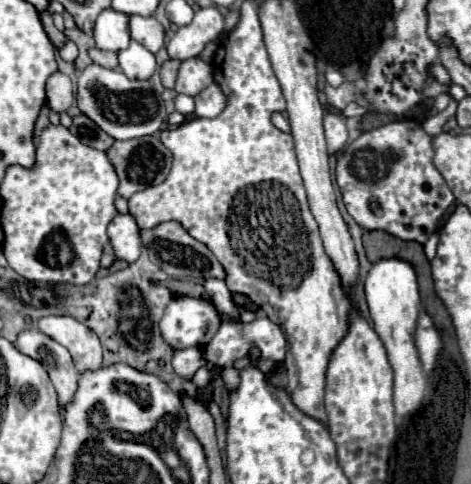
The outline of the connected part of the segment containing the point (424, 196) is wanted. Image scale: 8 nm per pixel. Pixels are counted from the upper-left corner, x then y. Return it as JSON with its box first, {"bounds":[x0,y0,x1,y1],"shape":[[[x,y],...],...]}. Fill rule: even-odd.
{"bounds":[336,119,454,245],"shape":[[[406,119],[392,121],[378,129],[362,133],[358,139],[348,143],[336,157],[336,183],[342,191],[342,201],[352,219],[366,231],[386,231],[402,241],[416,241],[420,245],[434,233],[440,217],[454,203],[454,195],[444,183],[440,171],[434,167],[432,137],[424,133],[422,125]]]}

